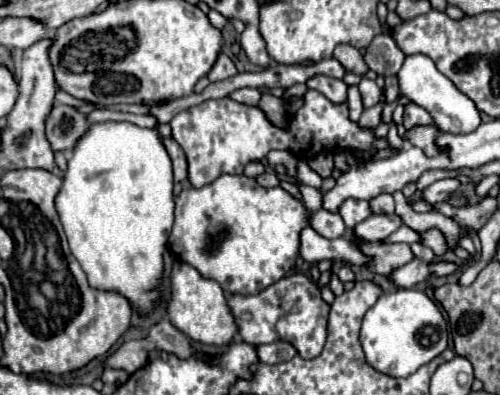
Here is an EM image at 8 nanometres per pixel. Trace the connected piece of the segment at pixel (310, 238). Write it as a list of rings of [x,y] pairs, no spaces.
[[[305,227],[301,231],[299,255],[309,263],[319,263],[323,259],[341,259],[349,265],[365,265],[369,261],[369,257],[365,257],[349,239],[325,239],[313,227]]]

